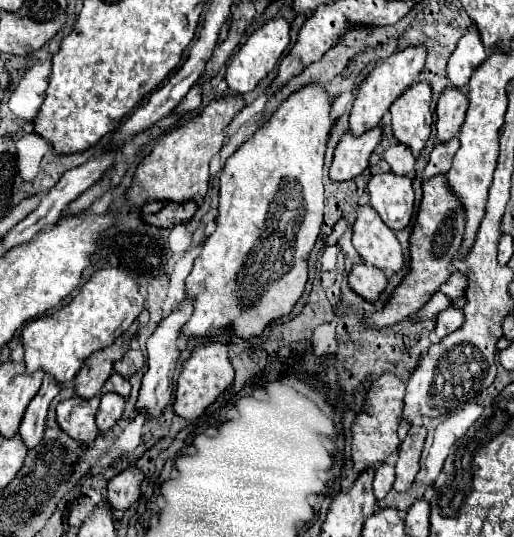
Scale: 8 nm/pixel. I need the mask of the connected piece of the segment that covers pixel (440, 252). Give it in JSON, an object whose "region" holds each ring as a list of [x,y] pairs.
{"region":[[[445,176],[423,182],[423,198],[409,238],[409,258],[411,258],[409,272],[391,292],[385,308],[381,312],[365,314],[363,322],[369,328],[387,328],[417,314],[417,310],[421,310],[429,302],[429,298],[439,290],[439,286],[449,278],[451,262],[461,248],[463,230],[465,230],[465,214],[459,200],[449,190]]]}

